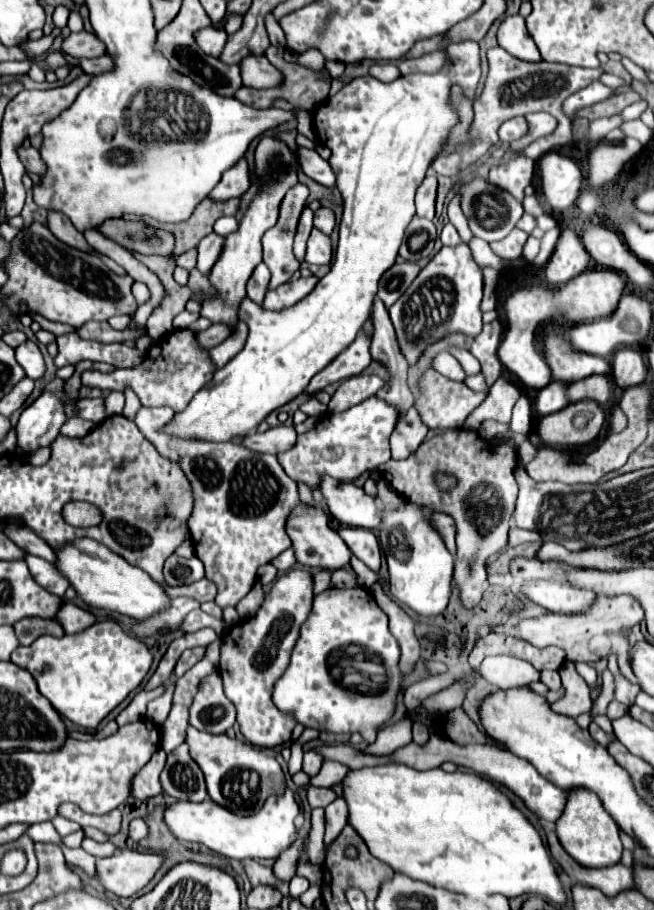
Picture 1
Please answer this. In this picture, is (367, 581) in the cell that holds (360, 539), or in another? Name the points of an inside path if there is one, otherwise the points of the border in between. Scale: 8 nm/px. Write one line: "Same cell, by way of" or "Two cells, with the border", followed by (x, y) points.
Two cells, with the border (352, 554), (354, 554), (356, 558), (364, 562), (364, 564), (366, 564), (366, 566), (368, 566), (370, 570), (373, 570), (375, 573), (379, 574)

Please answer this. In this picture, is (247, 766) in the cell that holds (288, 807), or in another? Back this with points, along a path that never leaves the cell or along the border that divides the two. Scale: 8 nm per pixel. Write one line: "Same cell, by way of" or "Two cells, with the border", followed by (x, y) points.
Two cells, with the border (239, 814), (241, 814), (242, 816), (251, 816), (253, 813), (259, 812), (259, 809), (264, 805), (264, 802), (270, 796), (284, 793), (287, 787)

